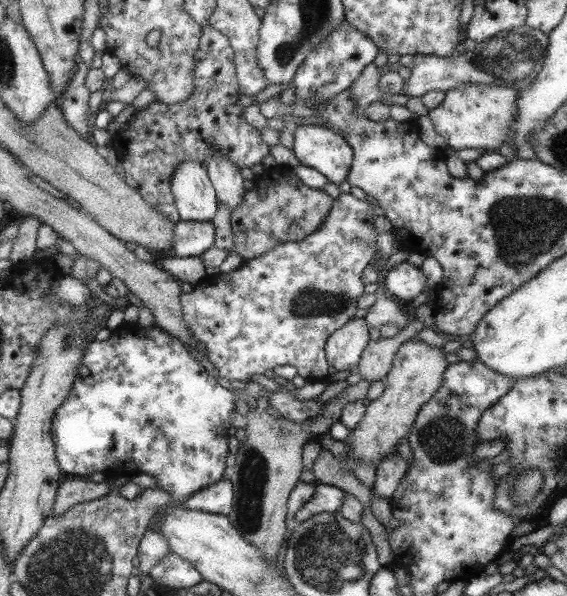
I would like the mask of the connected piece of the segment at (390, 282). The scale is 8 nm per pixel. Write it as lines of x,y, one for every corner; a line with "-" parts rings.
403,261
387,271
385,287
389,295
395,295
397,299
411,303
415,297
423,293
423,289
427,289
427,279
419,267
413,267
407,261

